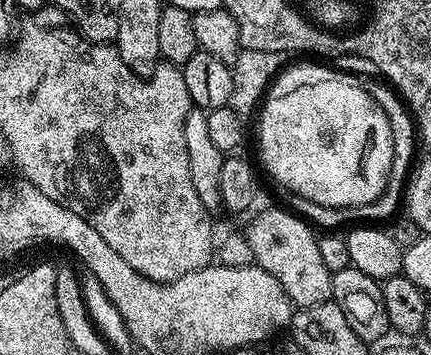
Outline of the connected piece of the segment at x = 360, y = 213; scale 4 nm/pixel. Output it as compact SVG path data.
M384 81L364 83L364 88L379 104L379 108L383 108L383 112L387 116L387 120L391 124L391 132L393 133L393 163L391 164L391 172L389 179L385 185L385 191L375 200L371 200L371 204L363 204L362 206L348 206L347 208L335 208L334 206L324 206L323 204L315 204L306 198L294 197L291 205L292 213L302 217L306 222L314 227L320 228L325 232L337 232L344 228L352 228L362 224L381 224L386 220L392 219L398 213L397 205L402 205L403 191L407 186L407 179L411 174L411 167L414 165L413 158L413 138L415 142L415 123L413 115L409 112L409 107L405 105L400 94L393 89L392 85L386 84Z

